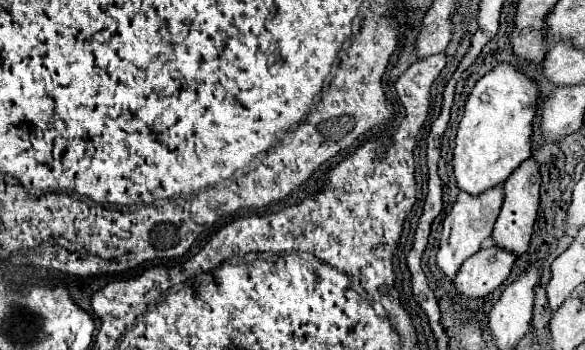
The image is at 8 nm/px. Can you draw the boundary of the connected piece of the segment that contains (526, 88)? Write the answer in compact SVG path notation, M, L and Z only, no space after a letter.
M510 62L498 64L476 82L466 100L464 116L456 132L454 176L460 190L480 194L494 188L506 182L522 160L532 156L532 124L540 96L542 92L538 82Z

